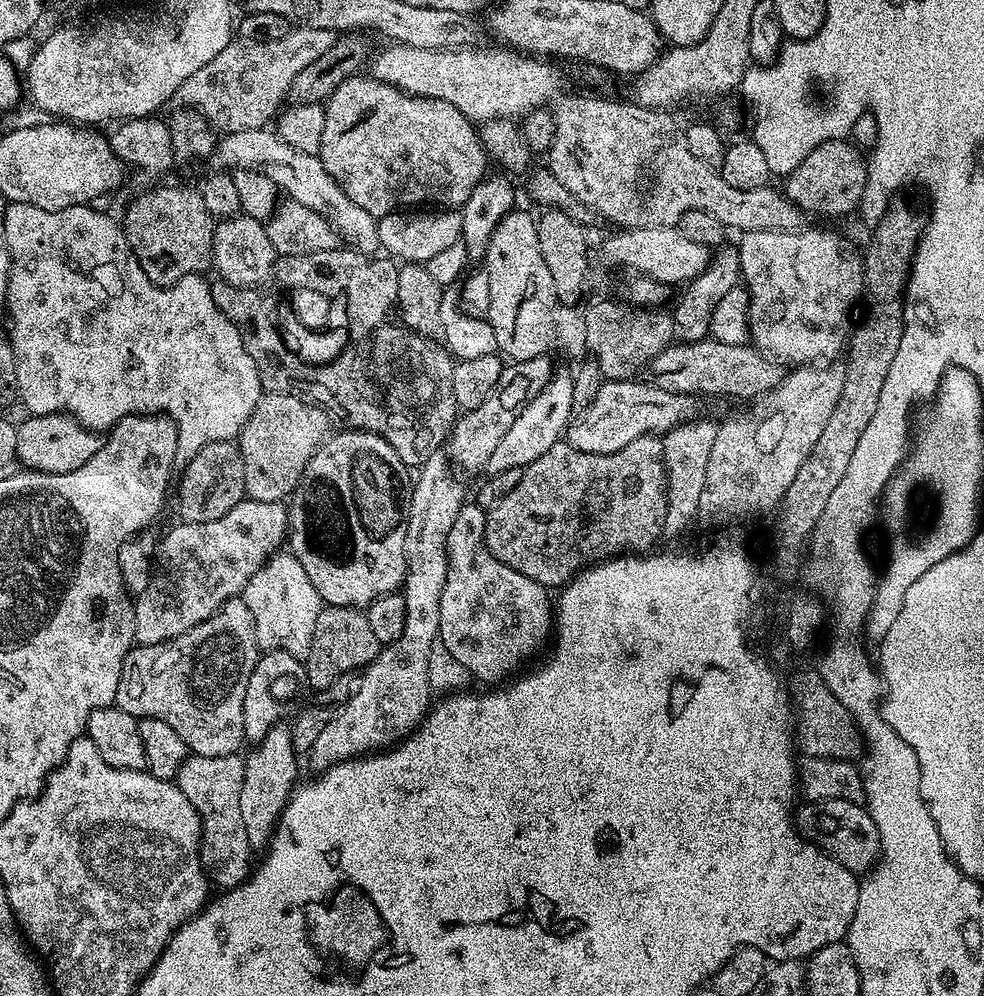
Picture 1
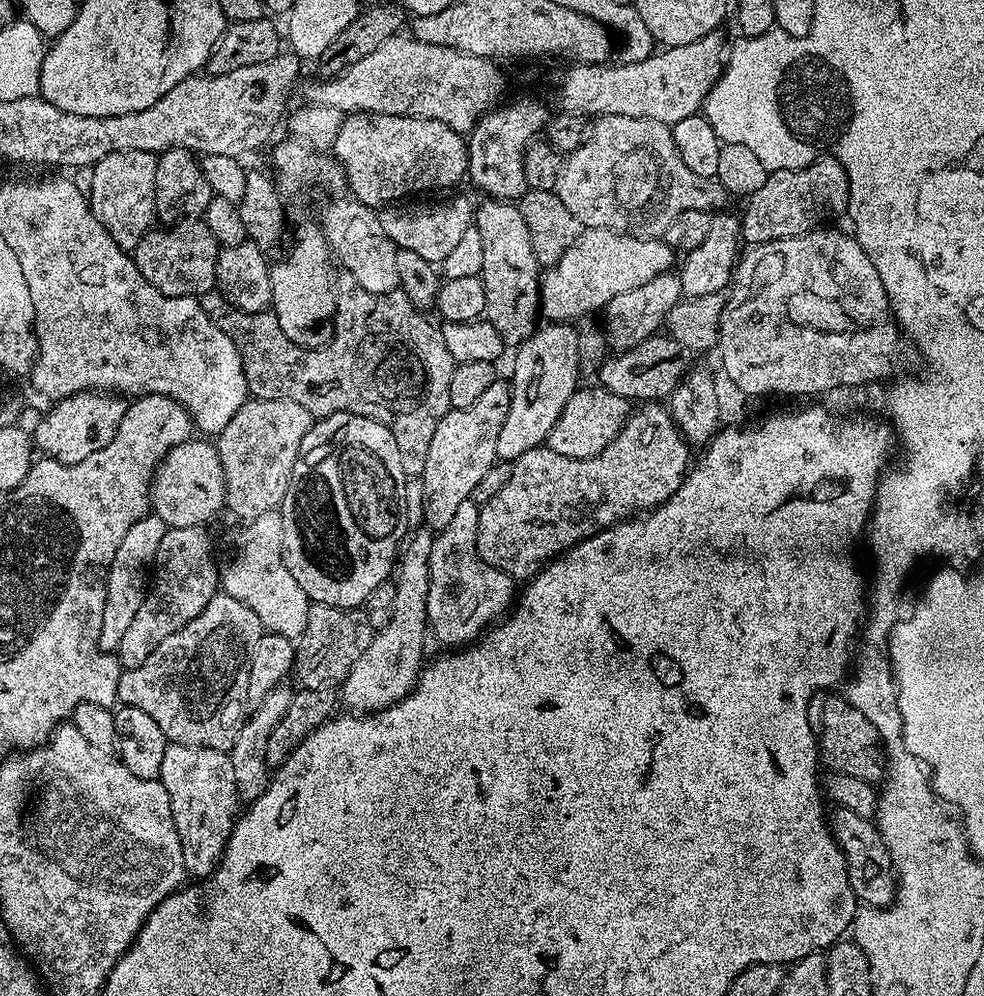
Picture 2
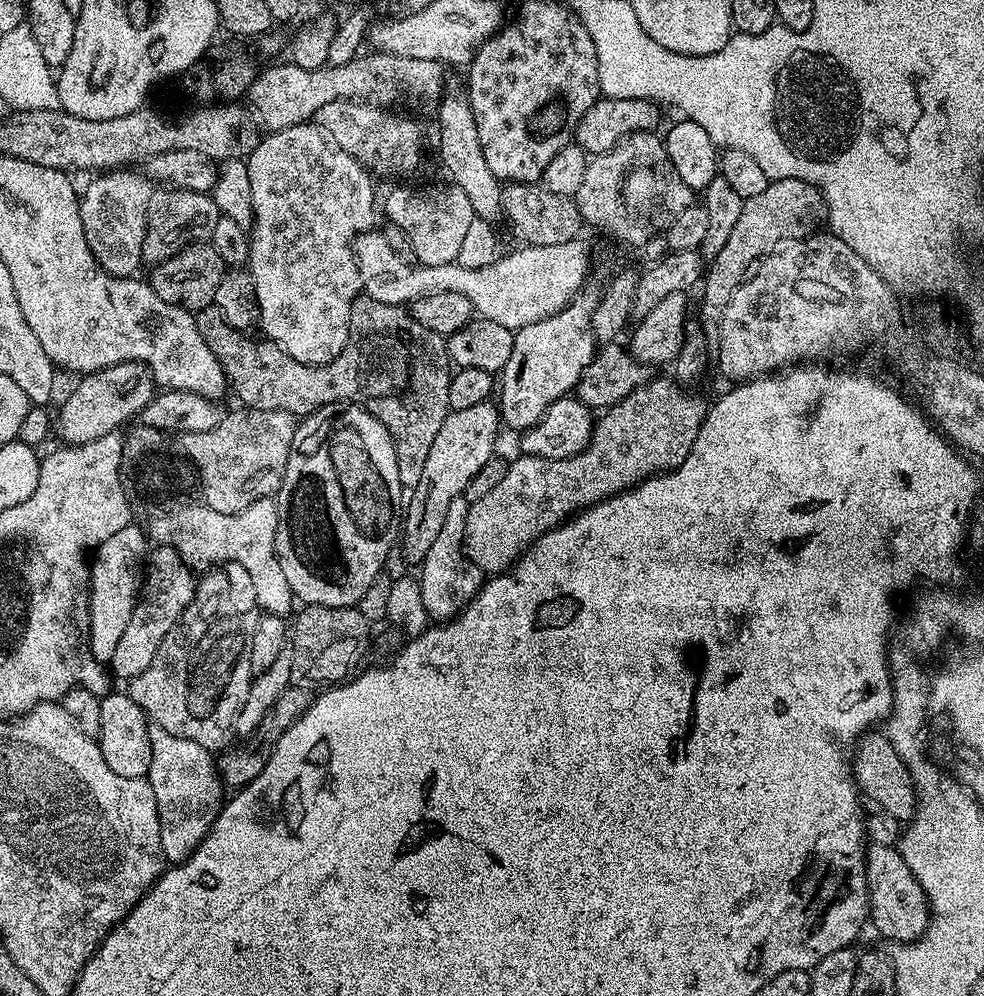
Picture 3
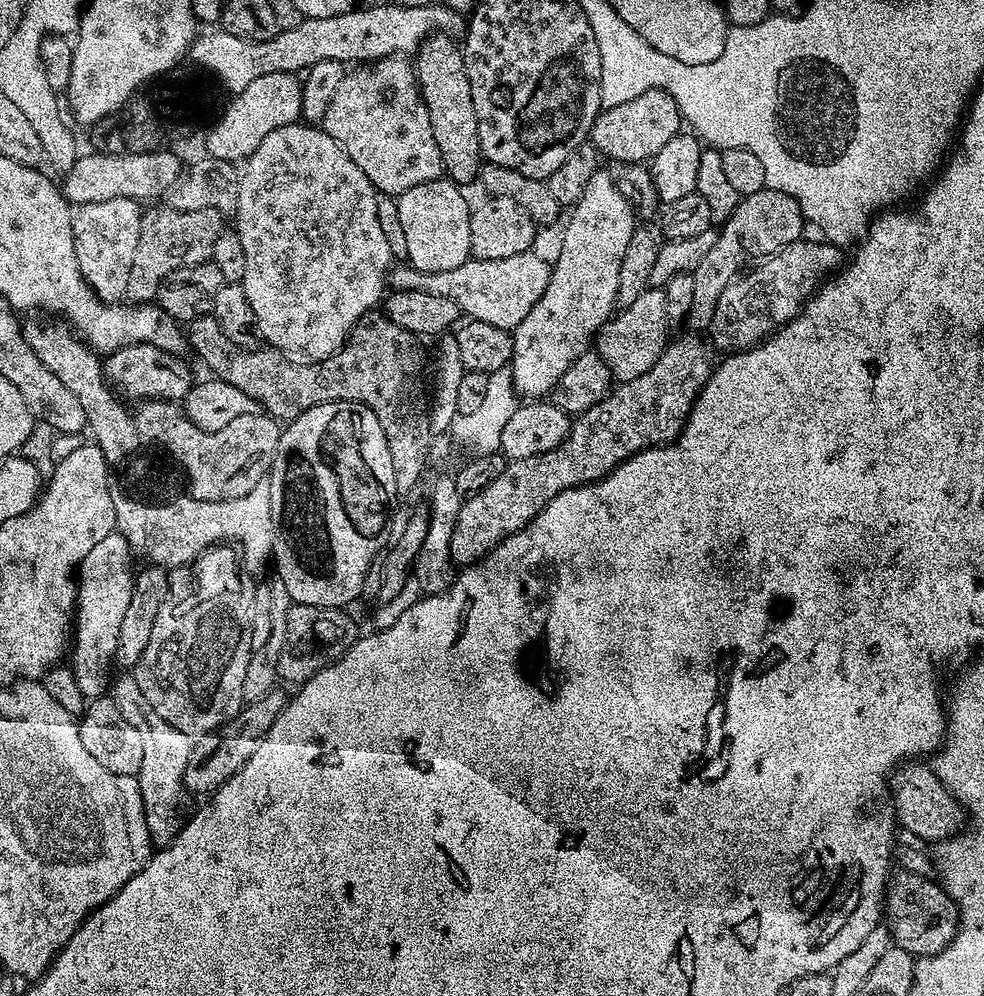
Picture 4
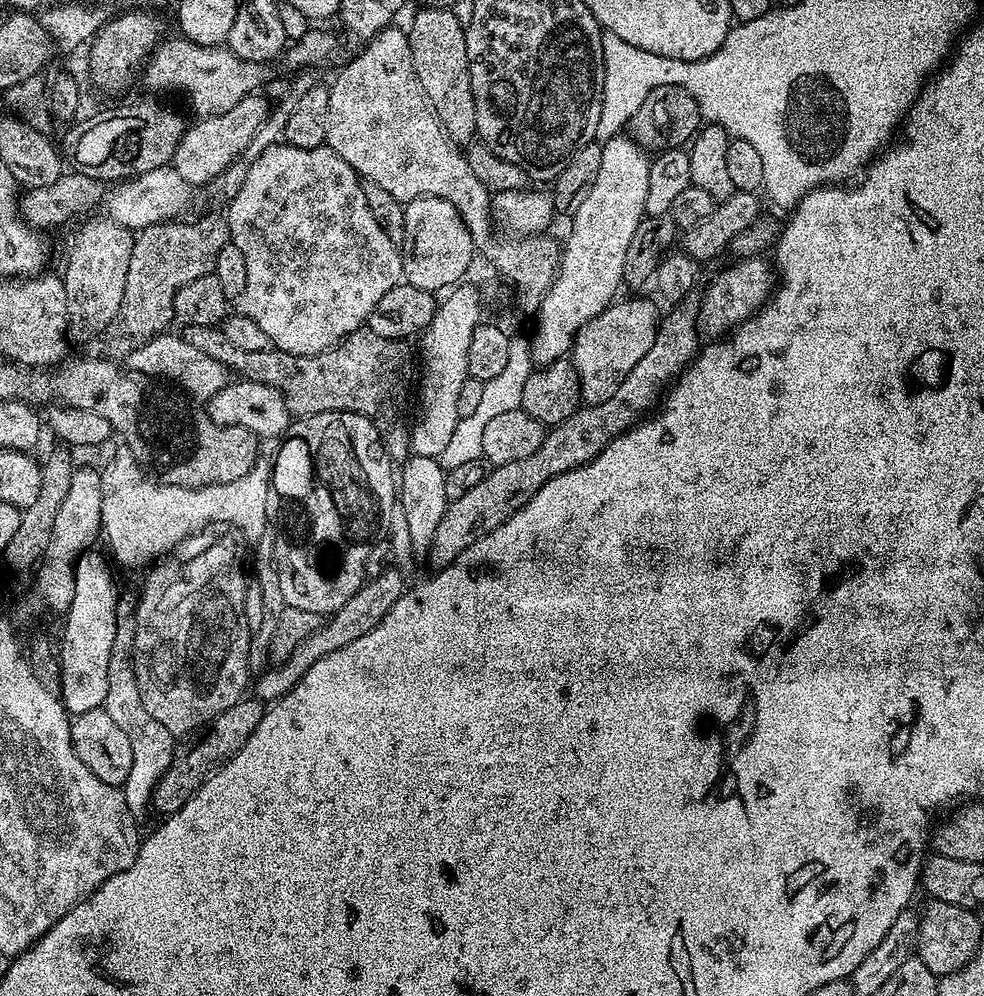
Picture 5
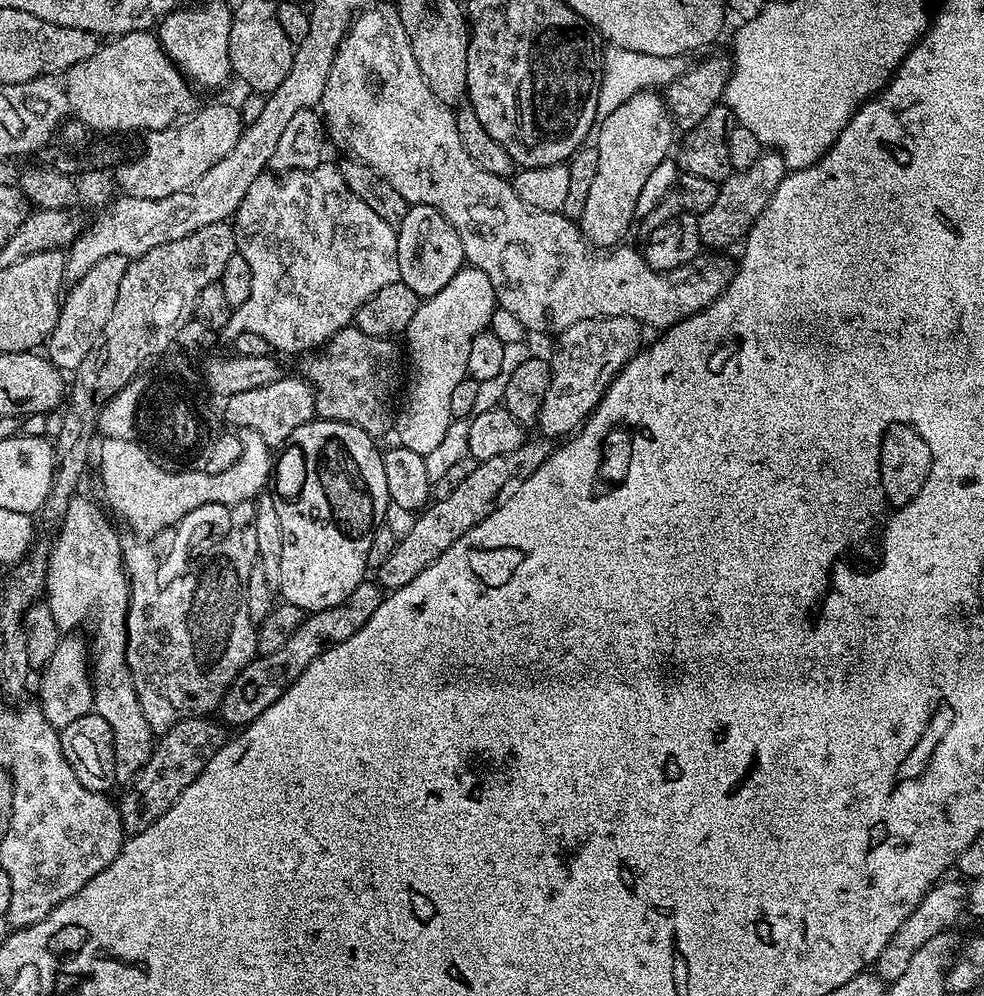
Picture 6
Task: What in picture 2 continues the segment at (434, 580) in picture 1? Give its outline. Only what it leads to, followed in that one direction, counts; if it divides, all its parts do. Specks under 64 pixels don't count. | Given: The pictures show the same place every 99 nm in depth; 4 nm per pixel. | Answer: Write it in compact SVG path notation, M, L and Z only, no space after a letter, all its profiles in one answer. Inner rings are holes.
M413 531L407 537L398 556L398 567L394 572L396 593L394 610L381 628L375 629L370 646L362 650L358 662L350 666L350 674L342 682L342 704L349 713L371 714L380 712L399 700L407 698L416 687L422 661L425 659L424 632L429 631L426 598L428 597L428 563L434 539L433 533Z

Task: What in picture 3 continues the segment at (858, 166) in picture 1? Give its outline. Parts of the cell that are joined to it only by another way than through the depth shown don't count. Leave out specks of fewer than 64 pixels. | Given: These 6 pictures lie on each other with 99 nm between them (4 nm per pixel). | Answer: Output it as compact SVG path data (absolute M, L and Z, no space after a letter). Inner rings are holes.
M798 178L771 181L766 190L762 190L762 194L747 197L742 206L742 214L739 215L738 222L734 222L726 246L722 246L722 250L718 250L718 254L711 257L709 264L712 265L709 268L707 265L703 273L701 318L712 320L711 322L719 321L730 298L734 298L734 290L738 290L738 286L744 283L746 273L757 261L791 241L804 240L813 235L825 216L824 195L820 193L819 187L810 182L802 182Z

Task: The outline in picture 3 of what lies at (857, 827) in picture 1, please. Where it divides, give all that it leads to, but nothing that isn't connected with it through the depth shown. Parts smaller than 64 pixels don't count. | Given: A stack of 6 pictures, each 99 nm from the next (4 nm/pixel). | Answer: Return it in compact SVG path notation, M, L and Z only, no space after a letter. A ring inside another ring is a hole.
M890 844L867 845L864 853L866 882L868 883L868 915L873 924L886 939L908 942L920 935L928 927L928 899L926 890L918 882L914 870L906 866L899 847Z

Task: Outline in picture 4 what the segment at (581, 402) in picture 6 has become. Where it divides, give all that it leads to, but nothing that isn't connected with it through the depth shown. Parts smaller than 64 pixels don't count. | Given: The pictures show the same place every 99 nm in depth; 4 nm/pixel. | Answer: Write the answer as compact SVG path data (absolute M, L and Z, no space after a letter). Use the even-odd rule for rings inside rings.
M649 288L642 294L638 294L635 302L630 302L630 306L620 308L603 326L600 327L594 341L595 351L606 362L606 366L612 372L612 379L616 382L627 382L638 378L638 374L646 374L646 370L650 370L650 366L654 366L654 362L658 362L658 358L664 349L668 347L670 339L670 325L666 318L666 294L663 288Z

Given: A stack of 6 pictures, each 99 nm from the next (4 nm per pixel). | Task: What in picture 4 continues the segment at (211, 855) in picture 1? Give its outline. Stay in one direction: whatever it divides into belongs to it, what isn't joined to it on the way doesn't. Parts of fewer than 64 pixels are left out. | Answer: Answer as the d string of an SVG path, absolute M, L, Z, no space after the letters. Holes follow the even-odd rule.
M120 675L122 676L115 677L111 685L110 695L122 718L126 718L126 722L130 722L130 726L134 726L134 730L138 730L142 738L142 766L135 777L142 794L146 830L153 845L166 846L182 831L186 823L184 771L186 762L190 762L194 740L182 730L174 730L174 726L170 726L162 718L158 718L158 714L154 714L154 706L150 706L142 690L138 690L135 675Z

